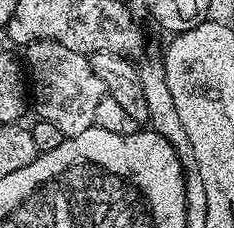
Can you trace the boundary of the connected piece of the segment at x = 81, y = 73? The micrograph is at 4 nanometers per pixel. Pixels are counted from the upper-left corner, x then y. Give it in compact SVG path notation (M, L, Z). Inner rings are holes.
M38 38L23 47L22 58L26 63L26 78L30 83L30 102L34 110L36 106L35 117L39 121L62 128L65 136L86 132L96 125L94 112L106 97L106 91L102 80L94 76L92 63L85 55L70 52L66 44Z

